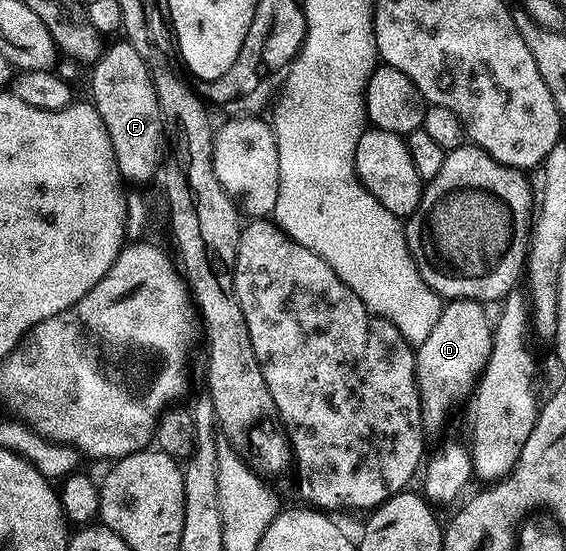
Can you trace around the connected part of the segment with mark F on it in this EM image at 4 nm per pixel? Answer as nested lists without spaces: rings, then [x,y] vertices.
[[[127,40],[110,43],[103,49],[92,69],[92,97],[97,112],[112,140],[118,170],[125,181],[144,182],[158,170],[160,144],[164,129],[156,102],[150,70]]]

